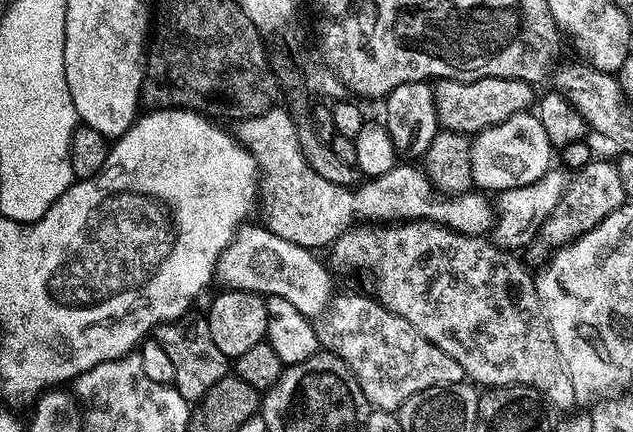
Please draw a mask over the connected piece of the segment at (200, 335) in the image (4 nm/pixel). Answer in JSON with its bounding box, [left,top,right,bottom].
[153,316,229,403]

